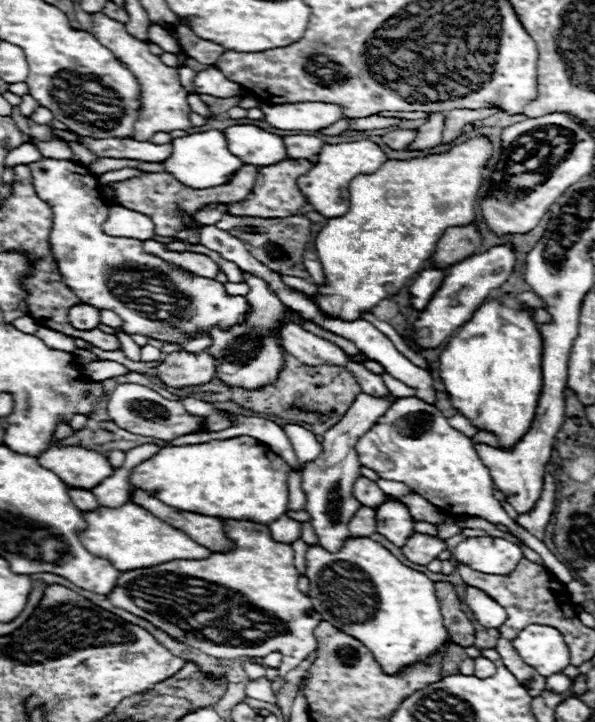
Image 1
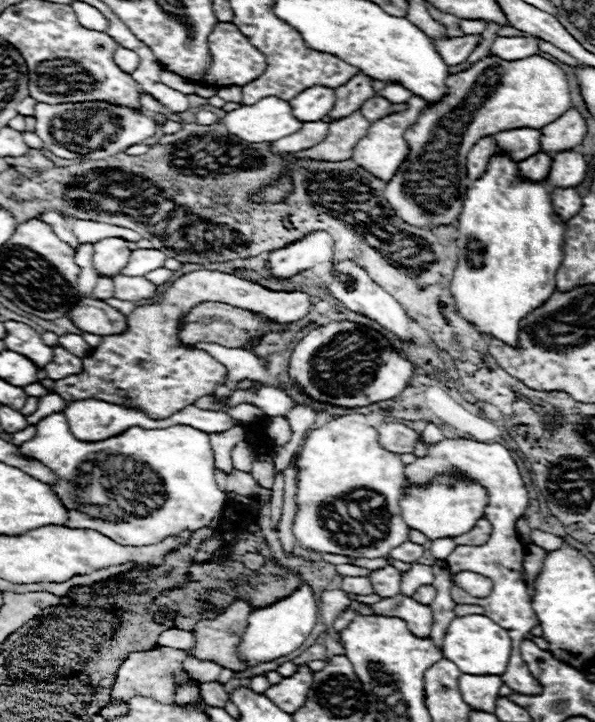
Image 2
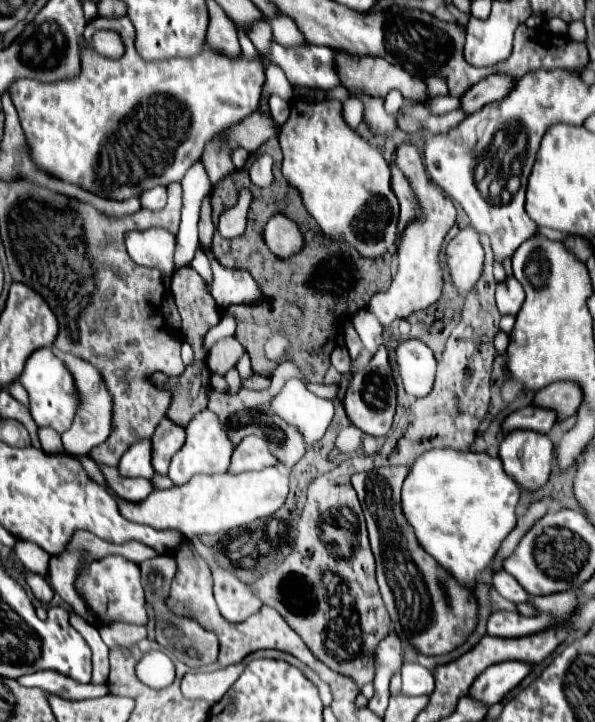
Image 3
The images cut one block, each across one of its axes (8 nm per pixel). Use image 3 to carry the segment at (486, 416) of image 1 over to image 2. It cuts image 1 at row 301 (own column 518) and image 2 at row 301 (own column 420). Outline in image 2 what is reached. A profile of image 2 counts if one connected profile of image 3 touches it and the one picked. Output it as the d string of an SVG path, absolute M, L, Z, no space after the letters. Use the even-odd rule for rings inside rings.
M500 154L500 156L494 156L490 160L490 166L486 170L486 174L474 182L472 188L468 188L466 192L466 198L464 198L464 212L460 214L460 220L458 220L458 264L456 264L456 270L454 270L454 278L450 282L450 292L452 292L452 298L456 300L456 308L460 312L462 318L466 318L468 322L472 322L476 326L476 330L480 334L488 334L492 338L498 338L510 346L518 346L518 332L520 332L520 320L526 318L534 308L540 308L556 290L556 272L562 264L562 244L564 244L564 232L566 232L566 226L554 216L552 212L552 200L550 200L550 192L544 184L540 182L526 182L526 180L520 180L516 176L516 170L518 170L518 164L512 162L508 156Z

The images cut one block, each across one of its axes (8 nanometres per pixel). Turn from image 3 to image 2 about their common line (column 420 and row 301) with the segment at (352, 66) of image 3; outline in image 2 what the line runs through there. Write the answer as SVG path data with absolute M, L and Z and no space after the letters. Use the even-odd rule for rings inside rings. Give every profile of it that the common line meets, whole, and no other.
M94 298L80 300L70 310L68 316L72 318L76 328L80 328L82 332L98 334L98 336L120 334L120 332L124 332L128 328L124 314L120 314L118 310L114 310L106 302L94 300Z

